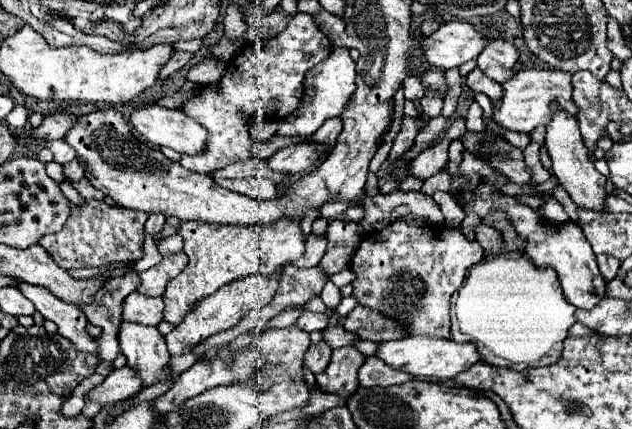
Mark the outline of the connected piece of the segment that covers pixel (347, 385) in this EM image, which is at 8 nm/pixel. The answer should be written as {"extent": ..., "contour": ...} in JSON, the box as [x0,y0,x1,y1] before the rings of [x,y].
{"extent":[315,346,365,398],"contour":[[[353,346],[333,350],[329,366],[321,374],[315,374],[319,388],[341,398],[349,398],[357,390],[357,370],[363,362],[365,356]]]}

